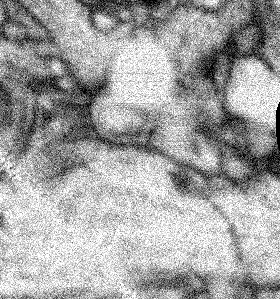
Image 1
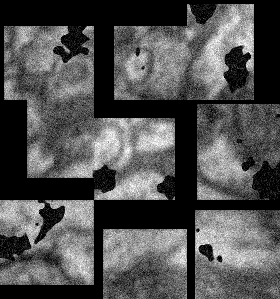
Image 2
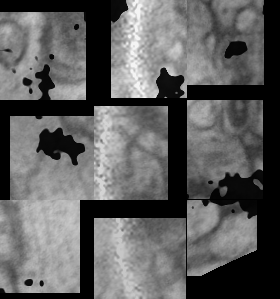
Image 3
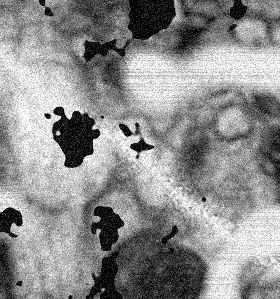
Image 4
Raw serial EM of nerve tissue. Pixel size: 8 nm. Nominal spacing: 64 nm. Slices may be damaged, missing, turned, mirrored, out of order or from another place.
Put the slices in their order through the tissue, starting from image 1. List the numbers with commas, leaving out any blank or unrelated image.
1, 3, 4, 2

